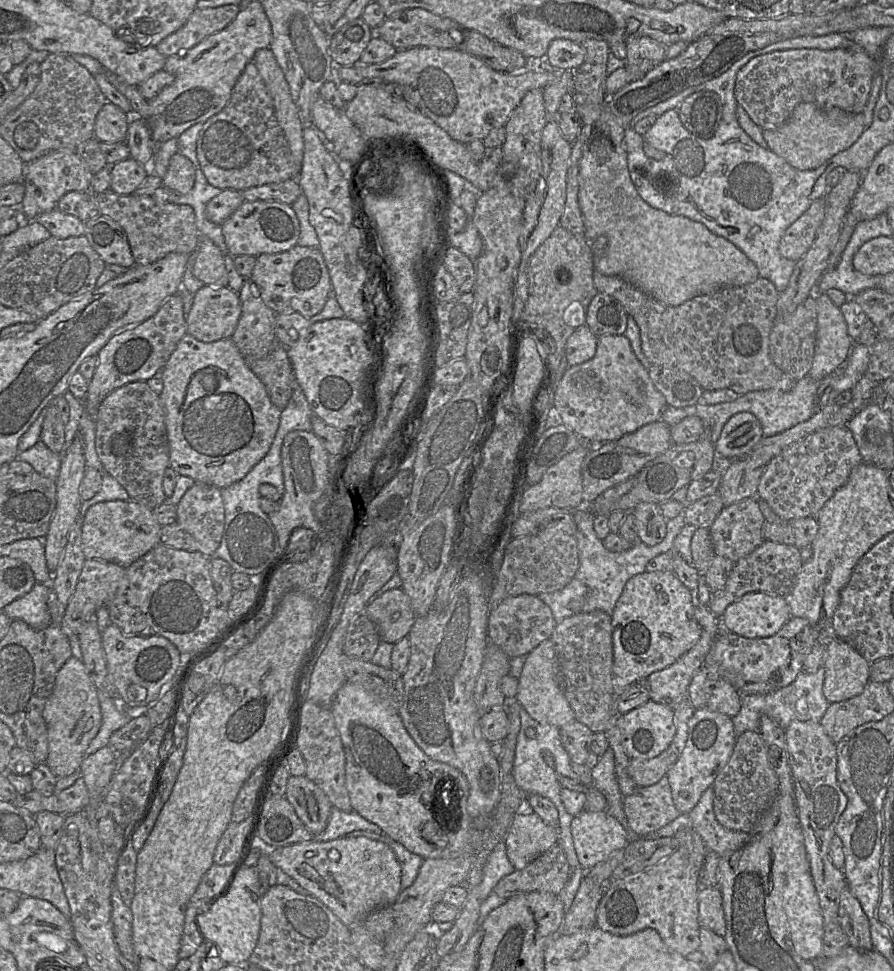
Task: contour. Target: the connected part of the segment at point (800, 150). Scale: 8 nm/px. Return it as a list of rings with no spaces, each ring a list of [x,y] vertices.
[[[810,102],[799,103],[787,121],[772,130],[762,130],[768,149],[799,170],[821,166],[835,154],[854,144],[865,130],[863,113],[850,113],[839,108],[822,109]]]

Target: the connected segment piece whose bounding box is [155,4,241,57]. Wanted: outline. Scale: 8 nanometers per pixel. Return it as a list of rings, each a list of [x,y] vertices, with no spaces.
[[[233,4],[196,8],[181,28],[164,38],[155,48],[166,57],[181,54],[209,35],[224,29],[240,11],[240,7]]]

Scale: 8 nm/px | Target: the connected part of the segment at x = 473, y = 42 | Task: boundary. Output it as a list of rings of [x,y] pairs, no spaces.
[[[463,29],[463,42],[458,50],[472,55],[490,68],[504,73],[513,73],[527,68],[528,59],[520,52],[502,46],[484,35]]]

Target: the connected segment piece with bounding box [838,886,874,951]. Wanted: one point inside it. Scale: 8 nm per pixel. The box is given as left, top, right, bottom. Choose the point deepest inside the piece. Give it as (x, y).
(853, 921)

